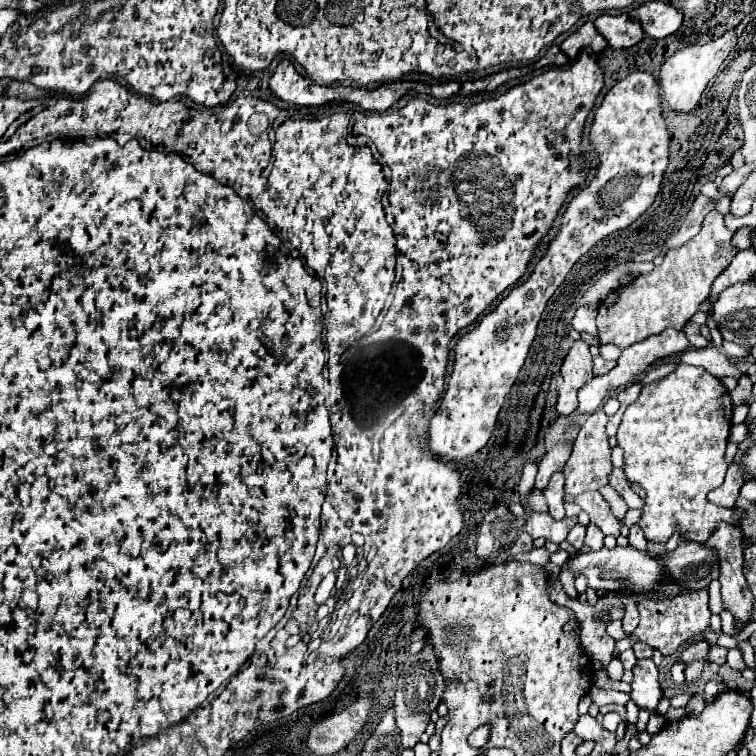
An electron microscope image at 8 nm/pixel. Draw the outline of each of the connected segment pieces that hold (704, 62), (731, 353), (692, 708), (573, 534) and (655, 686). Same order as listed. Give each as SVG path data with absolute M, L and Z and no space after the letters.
M735 26L733 30L727 30L721 38L715 38L703 46L687 46L683 50L677 50L673 56L669 56L665 60L665 64L659 70L659 88L661 88L661 96L663 100L669 104L671 110L675 112L689 112L699 104L701 92L705 90L707 82L719 74L721 64L725 62L725 58L731 54L731 46L733 46L733 38L739 38L739 26Z
M723 340L723 350L725 350L727 358L731 358L731 360L747 358L747 356L751 354L749 348L743 348L743 346L739 346L739 344L735 344L735 342L727 342L727 340Z
M694 695L685 707L688 716L698 716L705 707L705 700L702 695Z
M575 524L575 526L571 528L569 536L567 536L567 542L569 542L577 552L579 552L579 550L581 550L581 546L583 546L583 538L585 538L585 526Z
M651 658L637 660L637 664L633 668L631 700L639 708L647 708L651 714L657 712L657 704L659 704L659 700L663 696L657 676L659 676L659 672L657 672L657 666L653 664Z

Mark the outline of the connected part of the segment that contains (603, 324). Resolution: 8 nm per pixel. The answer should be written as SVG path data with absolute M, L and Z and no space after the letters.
M713 210L705 216L705 222L701 226L701 232L691 238L687 244L669 250L663 256L663 262L645 276L635 278L631 284L621 286L613 290L601 304L599 304L599 314L597 314L597 328L599 328L599 340L601 344L615 344L619 348L625 348L637 340L645 340L651 334L663 332L667 326L673 326L675 330L681 330L685 322L697 312L699 304L709 296L709 288L713 280L729 266L731 258L737 254L737 250L731 246L731 236L733 232L723 226L723 216Z

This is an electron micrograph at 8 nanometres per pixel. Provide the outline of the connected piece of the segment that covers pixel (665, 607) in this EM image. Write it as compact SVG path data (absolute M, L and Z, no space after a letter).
M707 588L685 592L685 594L673 596L673 598L665 598L665 600L643 600L637 606L639 606L641 622L635 628L631 638L616 641L616 648L631 648L631 644L634 644L635 640L641 640L641 642L649 644L651 648L657 648L663 656L667 656L667 654L673 654L681 644L685 644L693 636L701 634L709 626L709 618L711 618Z

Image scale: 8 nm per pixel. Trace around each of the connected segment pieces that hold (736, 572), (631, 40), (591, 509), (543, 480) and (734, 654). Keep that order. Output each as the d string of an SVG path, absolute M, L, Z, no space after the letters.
M727 522L717 524L713 536L709 536L709 540L705 542L705 546L713 548L719 556L723 606L735 616L735 620L741 626L749 622L747 614L753 608L753 596L743 576L743 550L745 550L743 544L745 544L743 530Z
M601 14L593 20L593 24L611 48L635 46L645 36L641 26L637 24L637 20L631 20L627 14L621 14L621 16Z
M587 492L585 494L585 500L583 498L575 498L575 496L569 496L565 494L565 502L573 502L573 504L579 504L581 510L585 510L591 518L593 524L597 524L603 534L611 534L611 536L619 536L619 520L611 514L609 510L609 504L607 500L599 494L599 492Z
M567 440L567 442L559 442L559 444L555 444L553 448L547 450L547 454L543 456L543 460L539 462L539 472L537 472L535 488L543 490L545 484L549 482L551 474L553 474L553 472L559 472L559 470L565 466L565 462L569 460L571 450L573 450L571 444L573 444L571 440Z
M729 649L727 656L726 656L726 663L737 670L742 670L745 668L745 662L743 660L742 653L736 649Z

